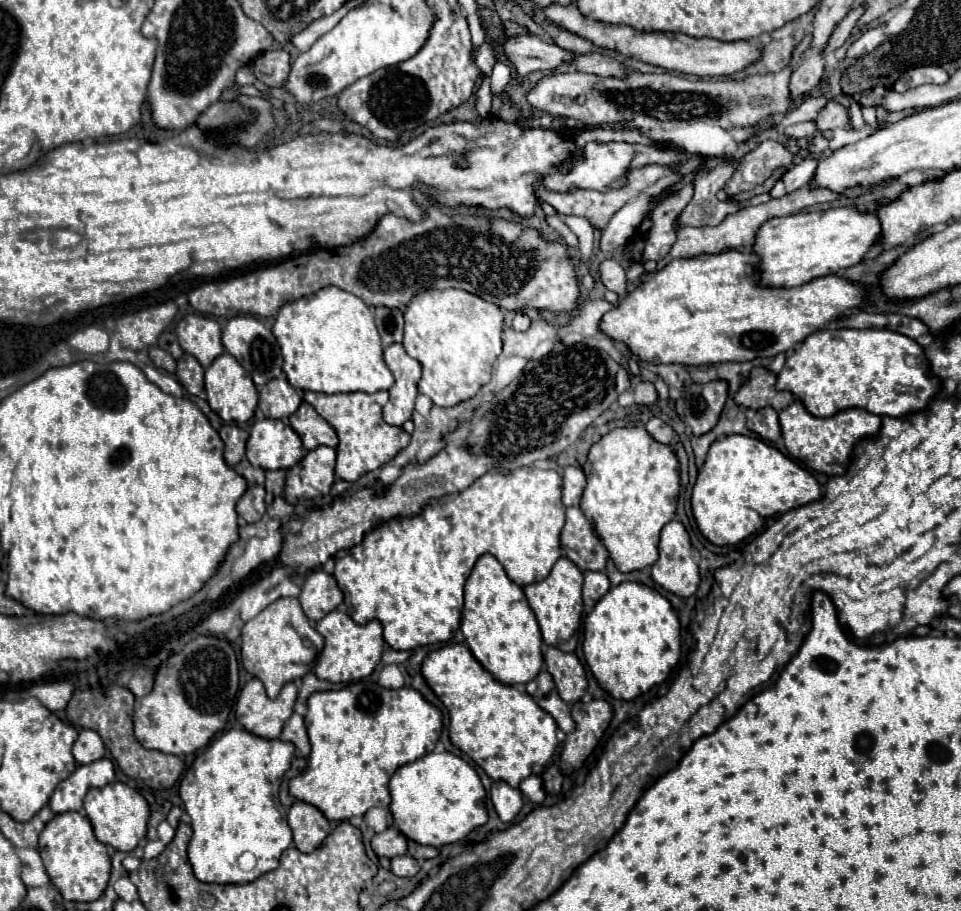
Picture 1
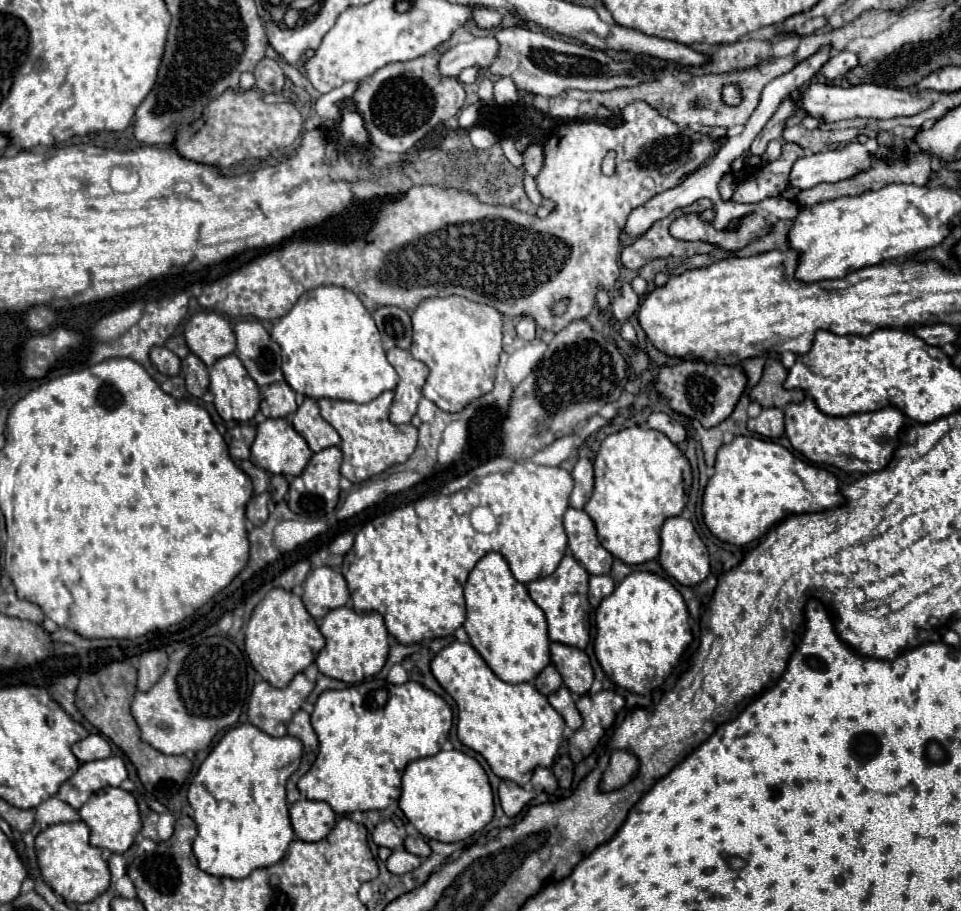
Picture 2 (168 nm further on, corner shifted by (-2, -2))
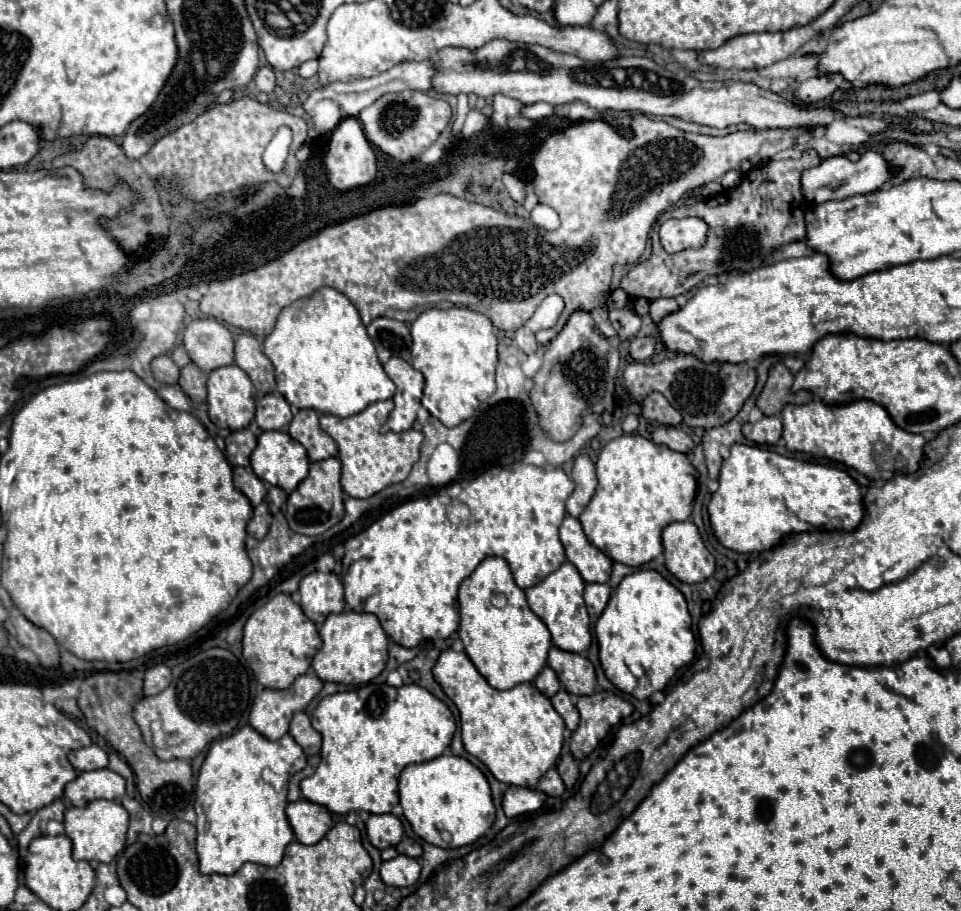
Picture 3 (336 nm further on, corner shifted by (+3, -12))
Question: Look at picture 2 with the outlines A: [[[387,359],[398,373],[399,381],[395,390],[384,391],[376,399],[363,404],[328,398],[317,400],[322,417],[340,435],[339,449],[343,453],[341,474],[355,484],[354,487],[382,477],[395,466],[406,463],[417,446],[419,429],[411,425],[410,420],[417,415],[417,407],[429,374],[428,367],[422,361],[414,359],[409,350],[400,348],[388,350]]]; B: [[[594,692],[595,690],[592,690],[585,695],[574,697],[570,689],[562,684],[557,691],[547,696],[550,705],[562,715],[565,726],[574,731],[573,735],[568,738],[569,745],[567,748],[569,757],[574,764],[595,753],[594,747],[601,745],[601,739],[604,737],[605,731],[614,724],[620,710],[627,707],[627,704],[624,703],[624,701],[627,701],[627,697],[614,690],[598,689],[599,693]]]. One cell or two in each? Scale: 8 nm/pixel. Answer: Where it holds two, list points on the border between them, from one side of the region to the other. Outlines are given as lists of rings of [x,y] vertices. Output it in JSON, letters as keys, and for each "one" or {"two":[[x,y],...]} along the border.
{"A":{"two":[[395,390],[388,409],[388,418],[396,424],[410,423]]},"B":{"two":[[576,697],[574,704],[579,712],[582,724],[575,732]]}}

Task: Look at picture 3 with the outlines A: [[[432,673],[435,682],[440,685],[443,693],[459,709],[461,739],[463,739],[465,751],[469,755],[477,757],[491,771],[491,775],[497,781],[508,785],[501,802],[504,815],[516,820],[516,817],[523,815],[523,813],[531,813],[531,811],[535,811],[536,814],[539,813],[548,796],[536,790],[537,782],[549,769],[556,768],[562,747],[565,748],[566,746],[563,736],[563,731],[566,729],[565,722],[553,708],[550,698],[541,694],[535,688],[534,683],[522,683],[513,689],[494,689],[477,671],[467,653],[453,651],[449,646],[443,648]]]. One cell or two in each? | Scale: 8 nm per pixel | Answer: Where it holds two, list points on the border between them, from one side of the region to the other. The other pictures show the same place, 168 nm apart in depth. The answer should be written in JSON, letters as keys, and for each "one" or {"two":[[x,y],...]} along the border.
{"A":{"two":[[508,786],[516,785],[535,788]]}}

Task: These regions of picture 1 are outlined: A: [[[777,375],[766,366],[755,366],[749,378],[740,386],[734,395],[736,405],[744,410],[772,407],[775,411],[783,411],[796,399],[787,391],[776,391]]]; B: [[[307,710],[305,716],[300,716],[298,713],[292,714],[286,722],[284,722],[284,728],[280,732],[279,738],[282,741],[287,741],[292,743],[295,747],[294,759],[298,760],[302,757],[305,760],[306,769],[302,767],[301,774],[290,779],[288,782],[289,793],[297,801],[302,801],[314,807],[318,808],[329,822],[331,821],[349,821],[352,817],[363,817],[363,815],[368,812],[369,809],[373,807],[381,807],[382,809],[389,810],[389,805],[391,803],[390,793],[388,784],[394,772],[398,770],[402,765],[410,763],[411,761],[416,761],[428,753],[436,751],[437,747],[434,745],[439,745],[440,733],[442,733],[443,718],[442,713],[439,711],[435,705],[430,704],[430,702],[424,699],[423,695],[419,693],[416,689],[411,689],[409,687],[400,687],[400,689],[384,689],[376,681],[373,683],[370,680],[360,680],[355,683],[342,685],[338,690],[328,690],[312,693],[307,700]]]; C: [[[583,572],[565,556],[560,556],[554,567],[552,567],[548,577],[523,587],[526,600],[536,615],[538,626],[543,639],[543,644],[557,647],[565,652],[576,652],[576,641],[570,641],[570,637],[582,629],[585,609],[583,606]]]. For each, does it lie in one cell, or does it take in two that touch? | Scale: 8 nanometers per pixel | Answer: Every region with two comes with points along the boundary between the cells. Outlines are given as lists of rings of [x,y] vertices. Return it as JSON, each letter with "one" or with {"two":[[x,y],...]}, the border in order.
{"A":"one","B":{"two":[[304,716],[303,723],[310,746],[305,760]]},"C":"one"}

